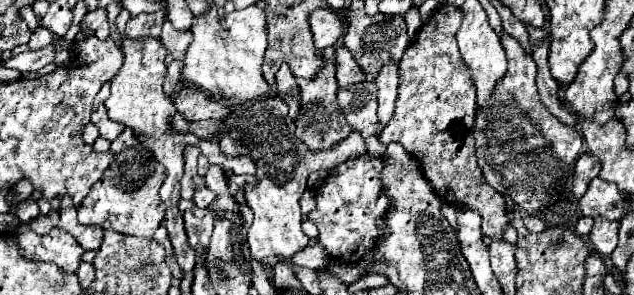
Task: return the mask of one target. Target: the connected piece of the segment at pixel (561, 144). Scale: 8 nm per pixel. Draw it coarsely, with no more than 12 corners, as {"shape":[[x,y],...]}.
{"shape":[[537,64],[509,68],[475,116],[485,180],[521,210],[565,198],[583,140],[537,96]]}

